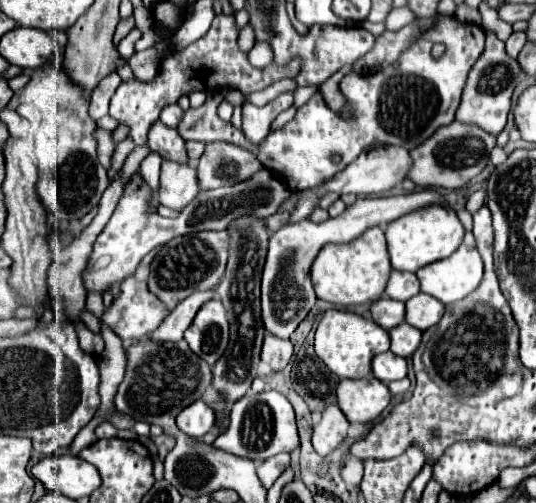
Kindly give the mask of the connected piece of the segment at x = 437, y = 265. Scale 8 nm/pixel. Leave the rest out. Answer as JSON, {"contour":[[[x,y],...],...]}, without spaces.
{"contour":[[[466,232],[463,244],[459,246],[459,250],[455,254],[451,254],[451,258],[443,258],[443,262],[433,262],[431,266],[425,266],[423,270],[417,270],[415,274],[421,282],[421,292],[425,292],[429,296],[435,296],[443,304],[457,302],[457,300],[465,298],[467,294],[471,294],[483,278],[483,260],[477,252],[473,233]]]}

